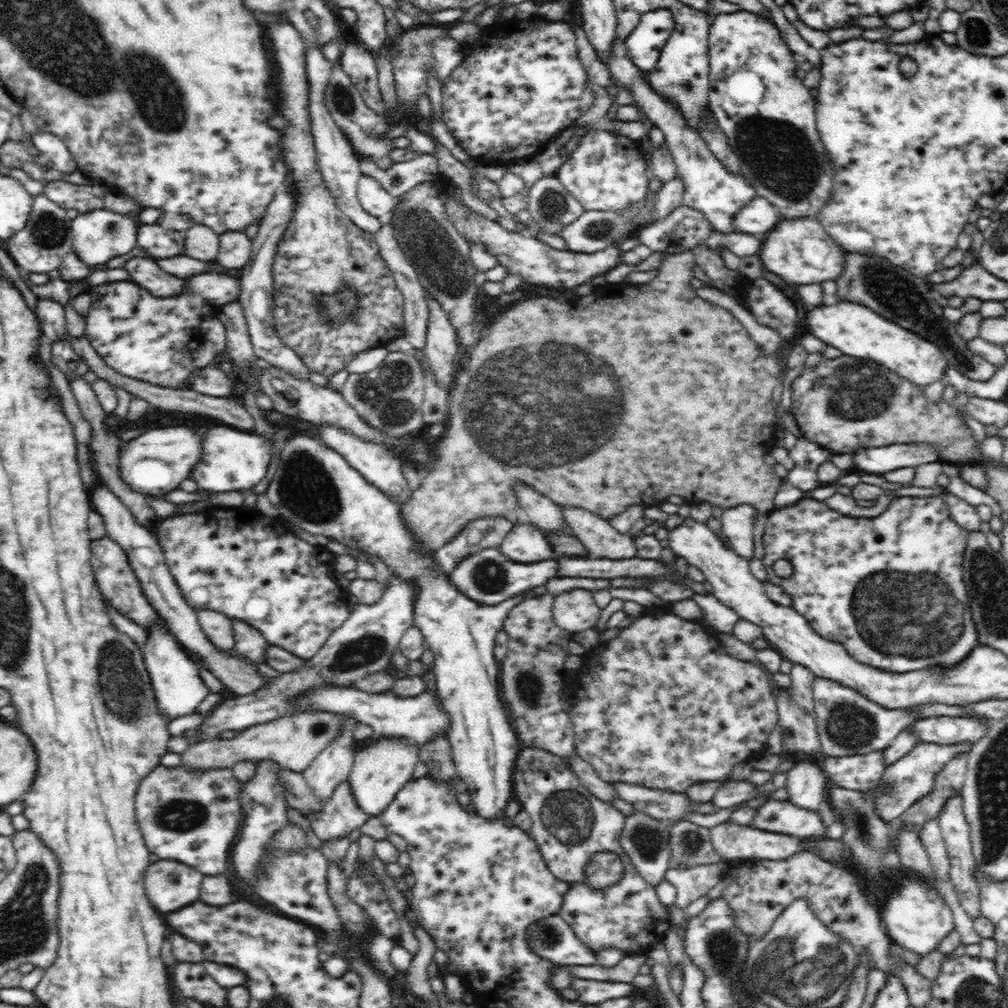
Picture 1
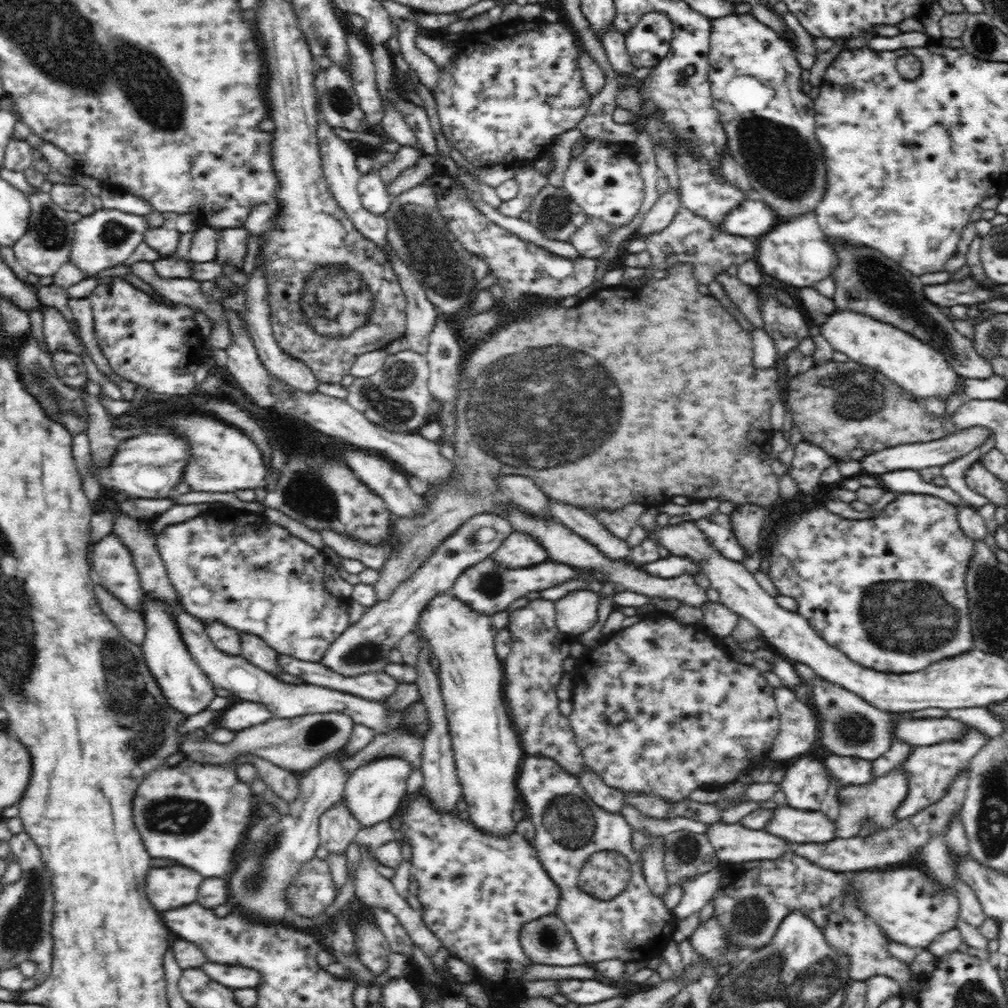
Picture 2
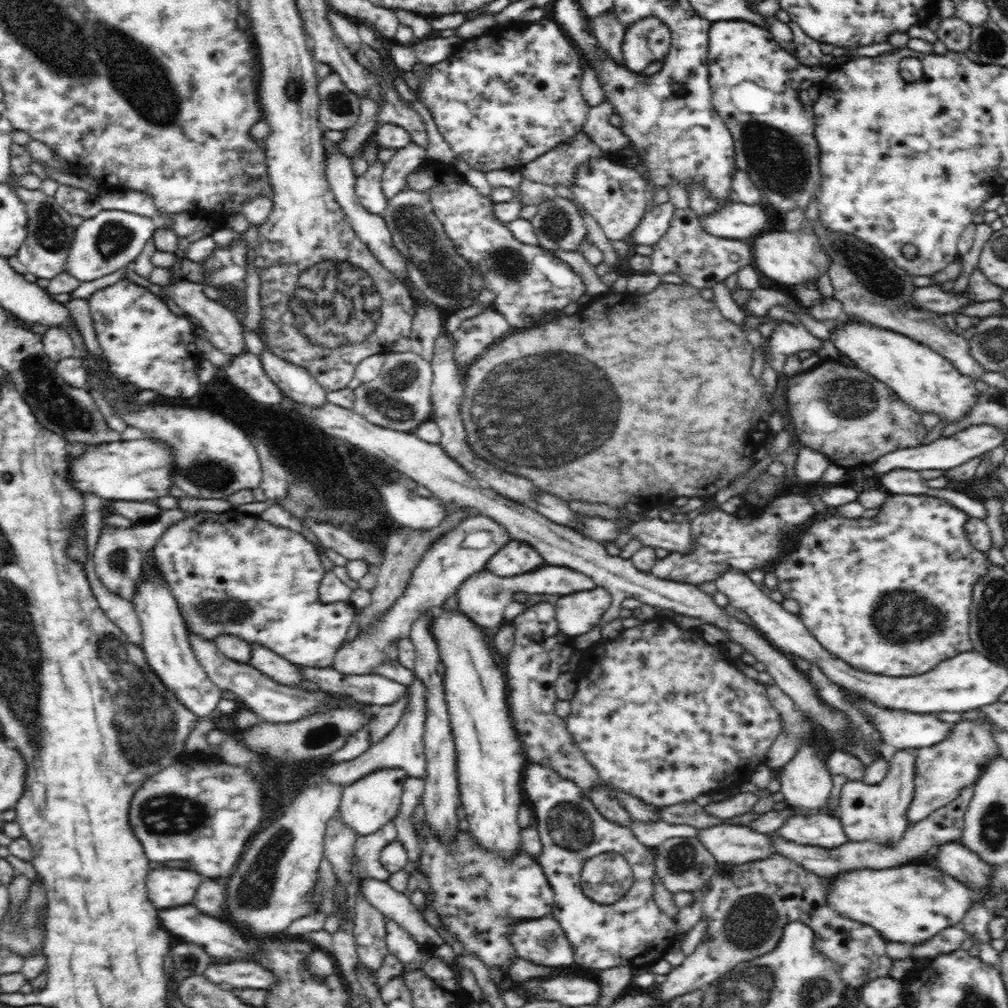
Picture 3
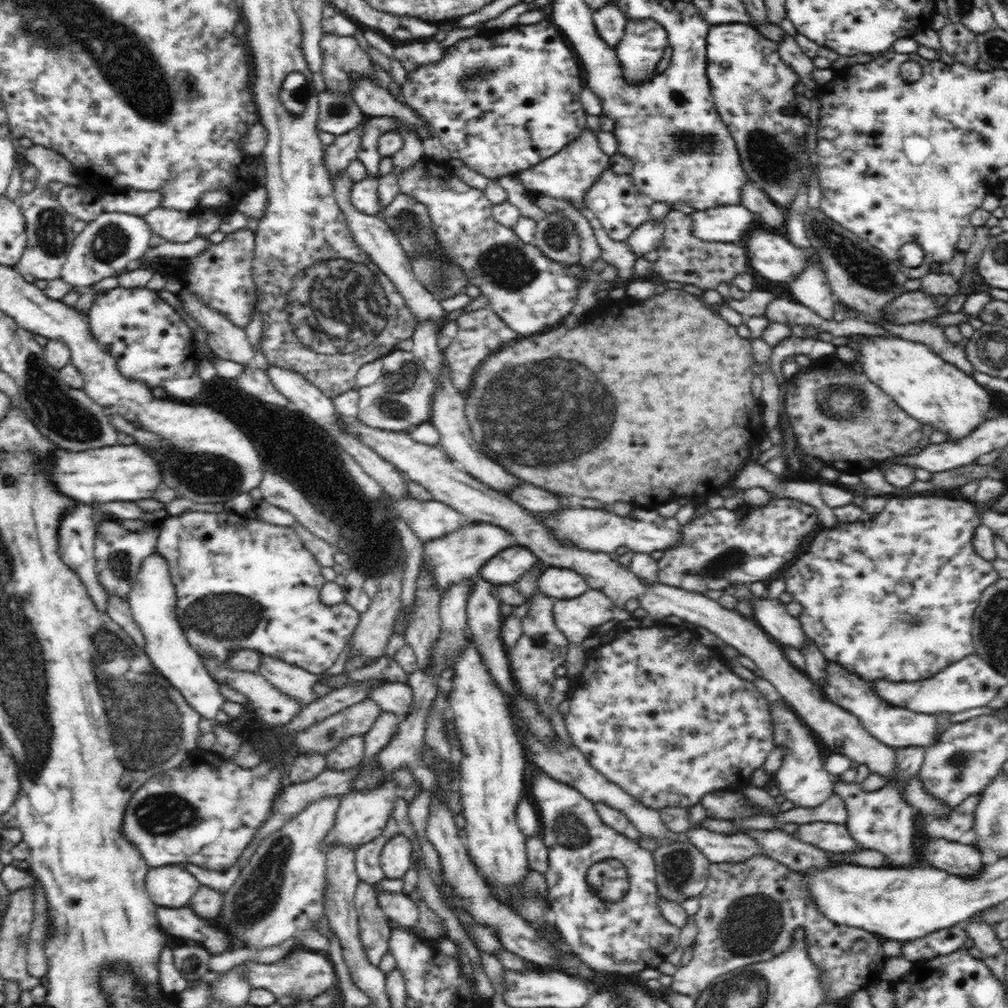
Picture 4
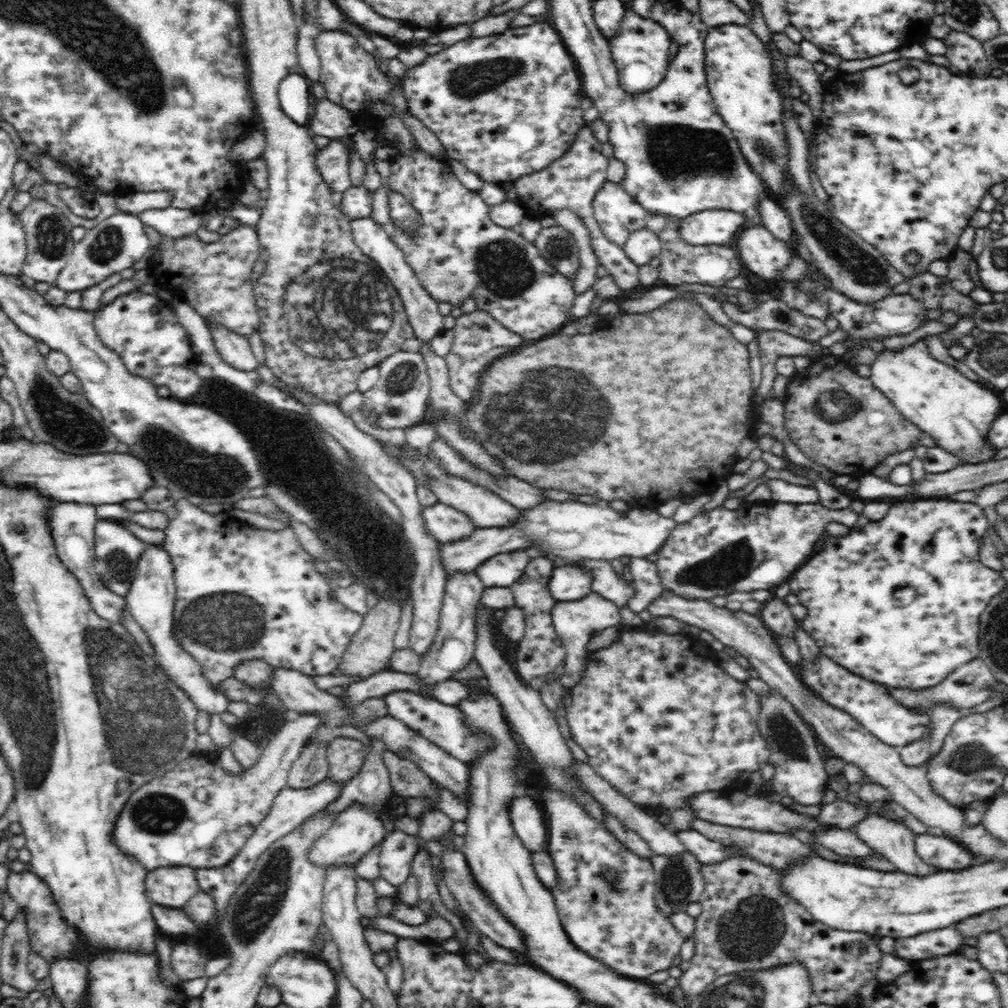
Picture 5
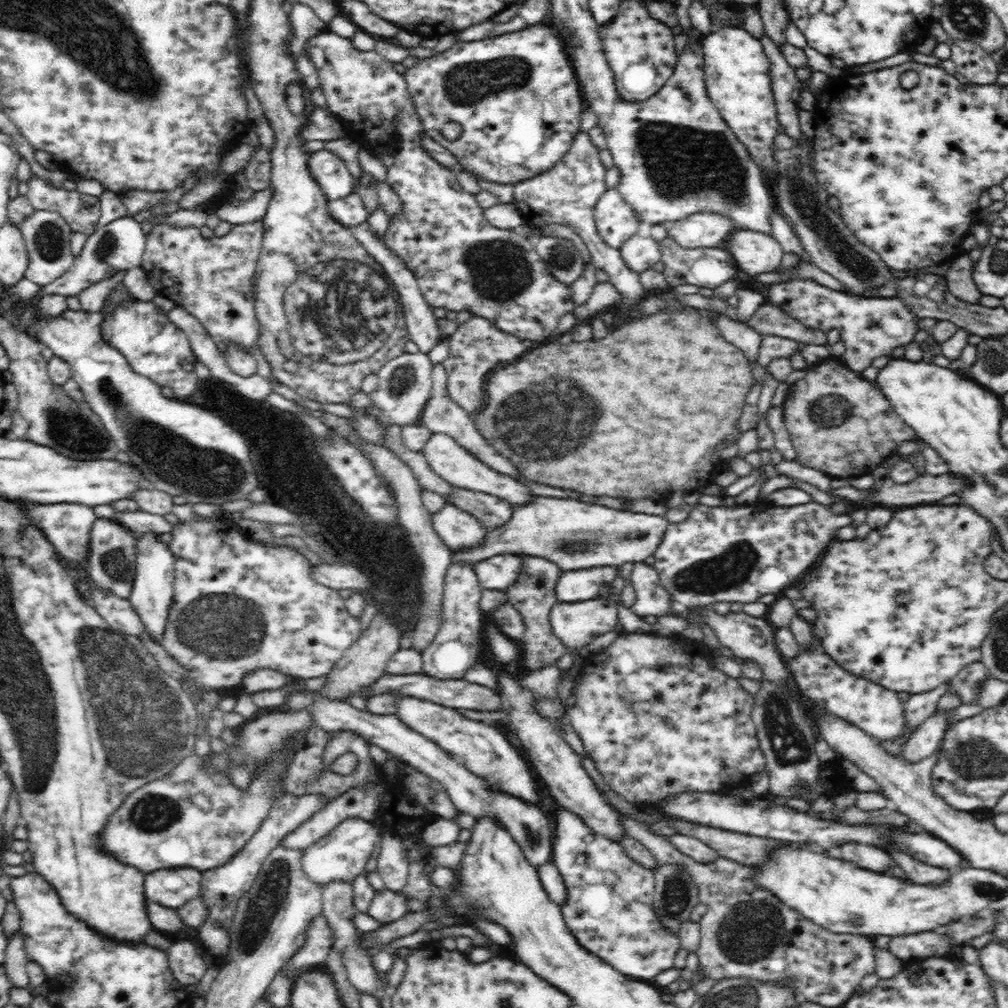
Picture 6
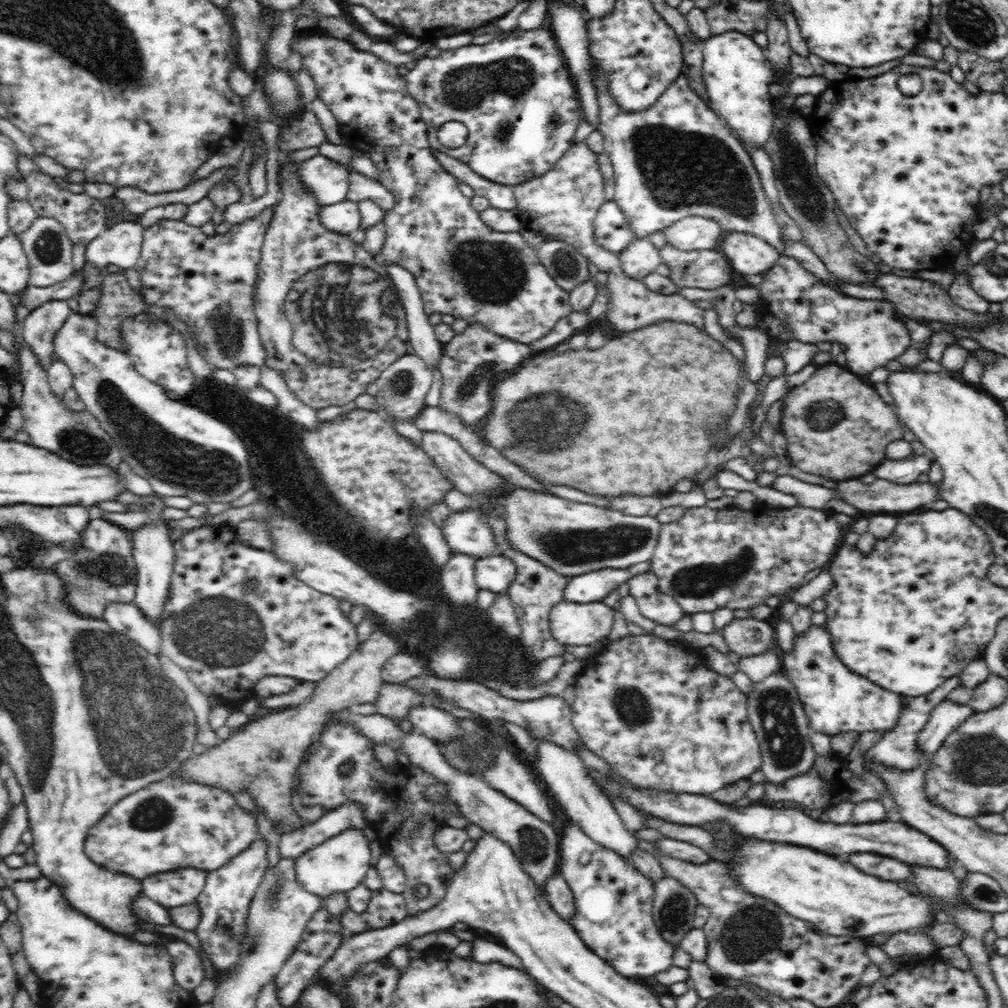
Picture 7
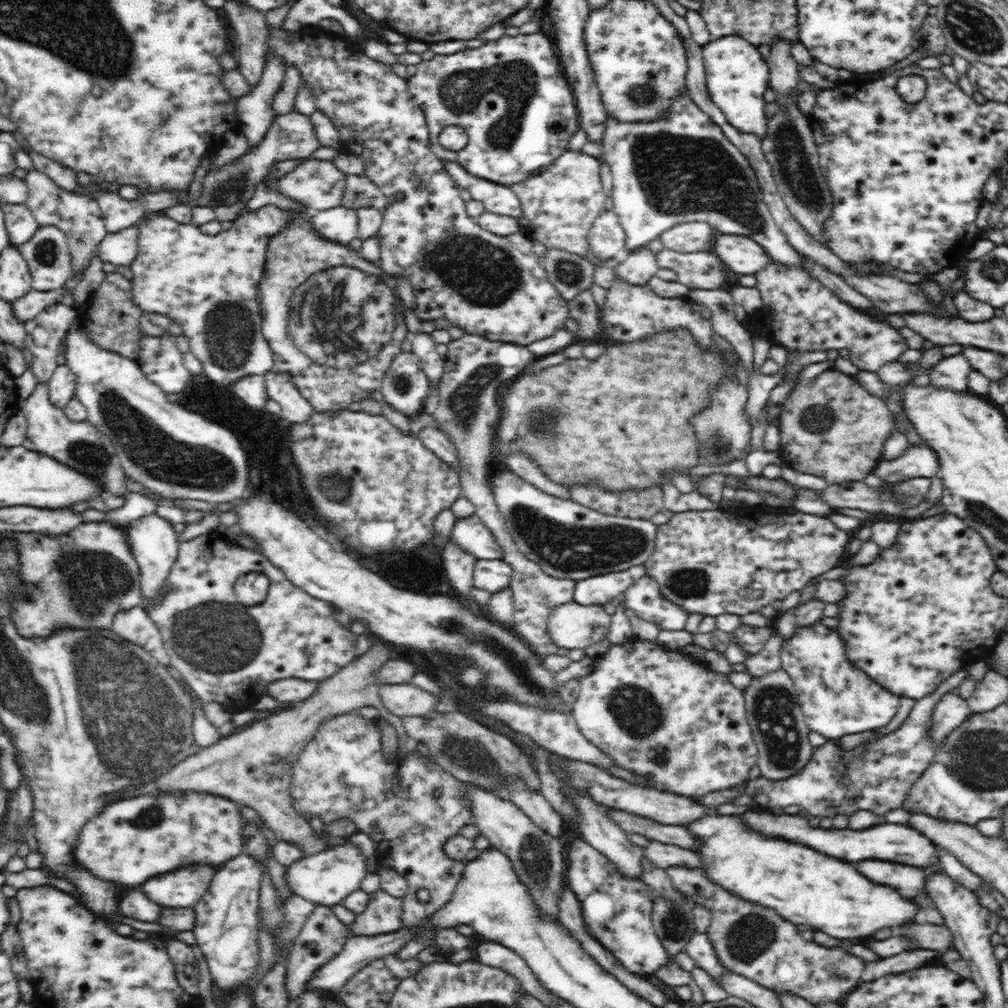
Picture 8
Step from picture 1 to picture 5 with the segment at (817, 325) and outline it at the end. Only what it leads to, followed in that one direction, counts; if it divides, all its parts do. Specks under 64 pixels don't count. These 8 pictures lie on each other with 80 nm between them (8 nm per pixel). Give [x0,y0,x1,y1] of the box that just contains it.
[870,340,1004,465]

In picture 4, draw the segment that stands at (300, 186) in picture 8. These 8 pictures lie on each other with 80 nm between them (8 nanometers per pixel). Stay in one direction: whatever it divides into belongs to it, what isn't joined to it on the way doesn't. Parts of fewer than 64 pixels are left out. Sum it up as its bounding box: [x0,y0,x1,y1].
[323,115,370,177]

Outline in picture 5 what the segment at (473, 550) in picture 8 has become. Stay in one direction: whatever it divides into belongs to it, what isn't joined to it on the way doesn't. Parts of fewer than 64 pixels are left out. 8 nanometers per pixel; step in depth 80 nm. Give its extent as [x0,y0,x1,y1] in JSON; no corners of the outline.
[422,502,477,544]

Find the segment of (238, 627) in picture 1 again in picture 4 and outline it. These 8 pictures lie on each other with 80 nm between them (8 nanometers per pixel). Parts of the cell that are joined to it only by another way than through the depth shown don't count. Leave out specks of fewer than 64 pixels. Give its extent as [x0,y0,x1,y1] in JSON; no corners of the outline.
[260,653,320,706]

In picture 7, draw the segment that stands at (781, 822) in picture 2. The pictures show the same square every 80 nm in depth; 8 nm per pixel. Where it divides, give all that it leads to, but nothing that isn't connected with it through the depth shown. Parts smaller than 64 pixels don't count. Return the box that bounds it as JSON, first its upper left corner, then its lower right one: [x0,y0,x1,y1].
[844,852,912,883]

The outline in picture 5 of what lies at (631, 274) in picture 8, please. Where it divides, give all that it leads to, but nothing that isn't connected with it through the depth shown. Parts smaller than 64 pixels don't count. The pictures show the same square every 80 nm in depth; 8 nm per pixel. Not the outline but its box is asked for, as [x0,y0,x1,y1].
[622,228,662,266]

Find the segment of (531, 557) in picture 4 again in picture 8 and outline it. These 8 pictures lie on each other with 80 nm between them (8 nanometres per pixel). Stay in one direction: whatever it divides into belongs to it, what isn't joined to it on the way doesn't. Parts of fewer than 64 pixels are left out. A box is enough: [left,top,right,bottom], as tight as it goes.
[473,559,513,593]

